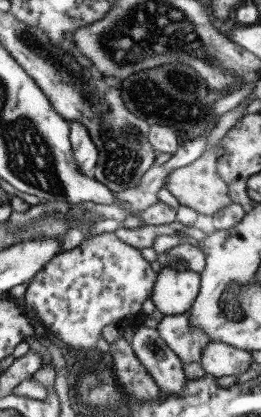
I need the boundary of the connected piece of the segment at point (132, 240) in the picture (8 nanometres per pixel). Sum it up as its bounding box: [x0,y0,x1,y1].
[114,221,203,251]

